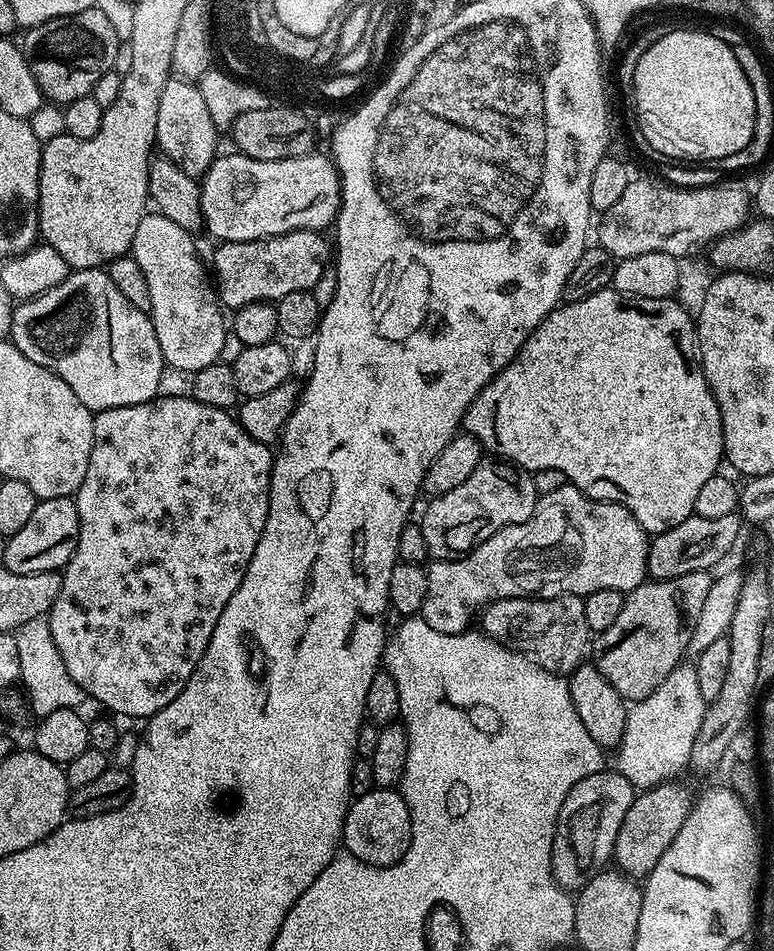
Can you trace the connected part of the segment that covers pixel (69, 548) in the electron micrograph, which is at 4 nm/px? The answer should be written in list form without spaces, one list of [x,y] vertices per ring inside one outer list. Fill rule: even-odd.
[[[73,497],[40,500],[34,514],[30,514],[26,526],[18,534],[7,537],[4,548],[3,567],[14,574],[38,574],[39,572],[60,572],[70,562],[74,546],[78,542],[80,519]]]

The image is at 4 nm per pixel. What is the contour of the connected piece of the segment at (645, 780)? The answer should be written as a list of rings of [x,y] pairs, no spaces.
[[[682,662],[667,676],[645,700],[637,700],[628,709],[628,721],[624,737],[620,739],[621,769],[626,770],[628,781],[638,790],[647,790],[659,784],[671,781],[683,768],[689,767],[690,750],[694,750],[694,742],[698,738],[698,730],[702,726],[706,701],[702,698],[702,689],[698,686],[698,674],[691,663]]]

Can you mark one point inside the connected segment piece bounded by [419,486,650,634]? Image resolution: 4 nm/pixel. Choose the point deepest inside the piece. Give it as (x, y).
(572, 545)

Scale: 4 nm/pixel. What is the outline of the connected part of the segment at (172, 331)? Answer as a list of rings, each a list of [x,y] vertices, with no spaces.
[[[146,214],[142,222],[138,222],[130,253],[138,266],[142,266],[146,286],[150,286],[150,315],[165,365],[187,374],[217,363],[223,357],[220,355],[224,352],[224,343],[230,340],[225,309],[192,240],[195,240],[193,233],[182,230],[182,226],[170,222],[170,218]]]

